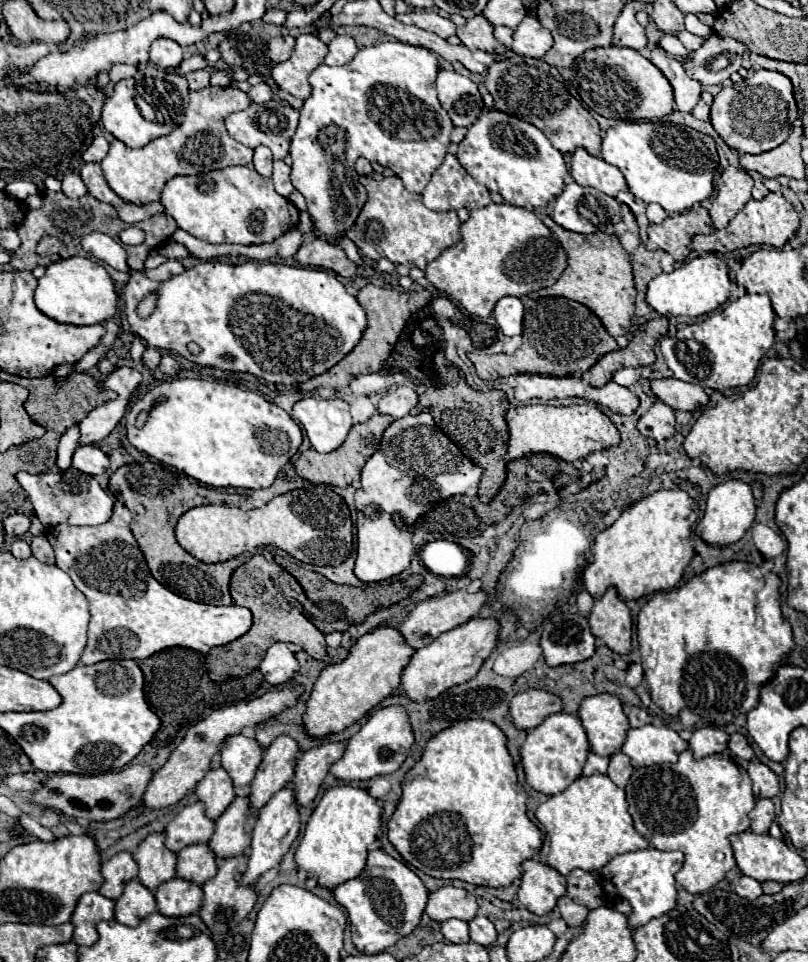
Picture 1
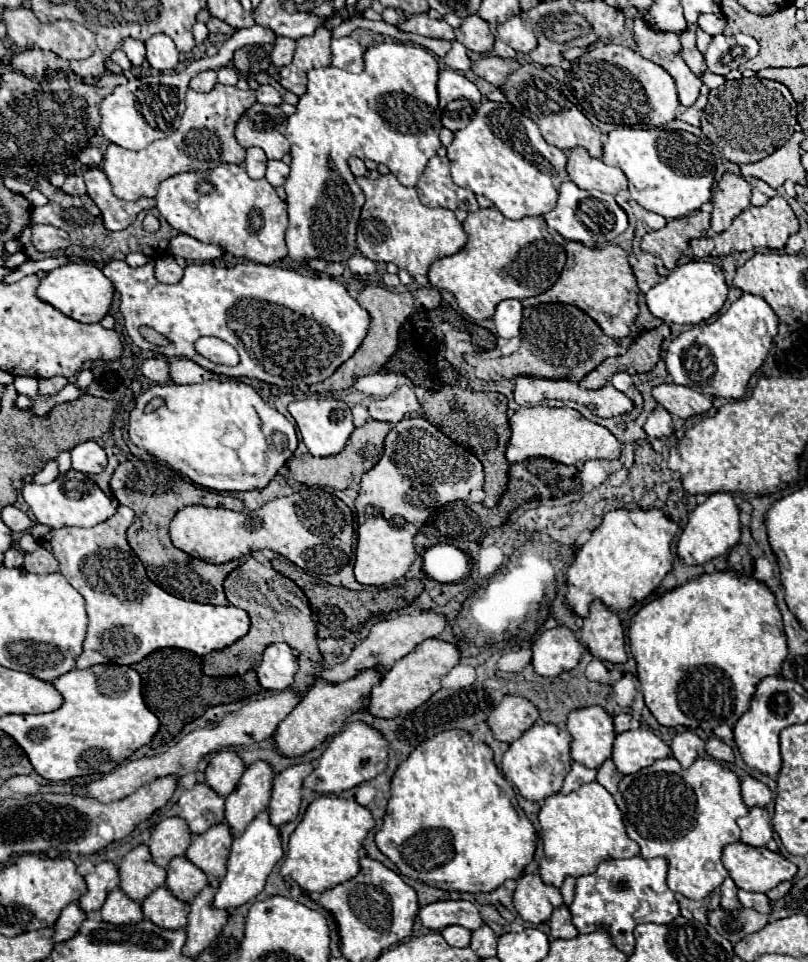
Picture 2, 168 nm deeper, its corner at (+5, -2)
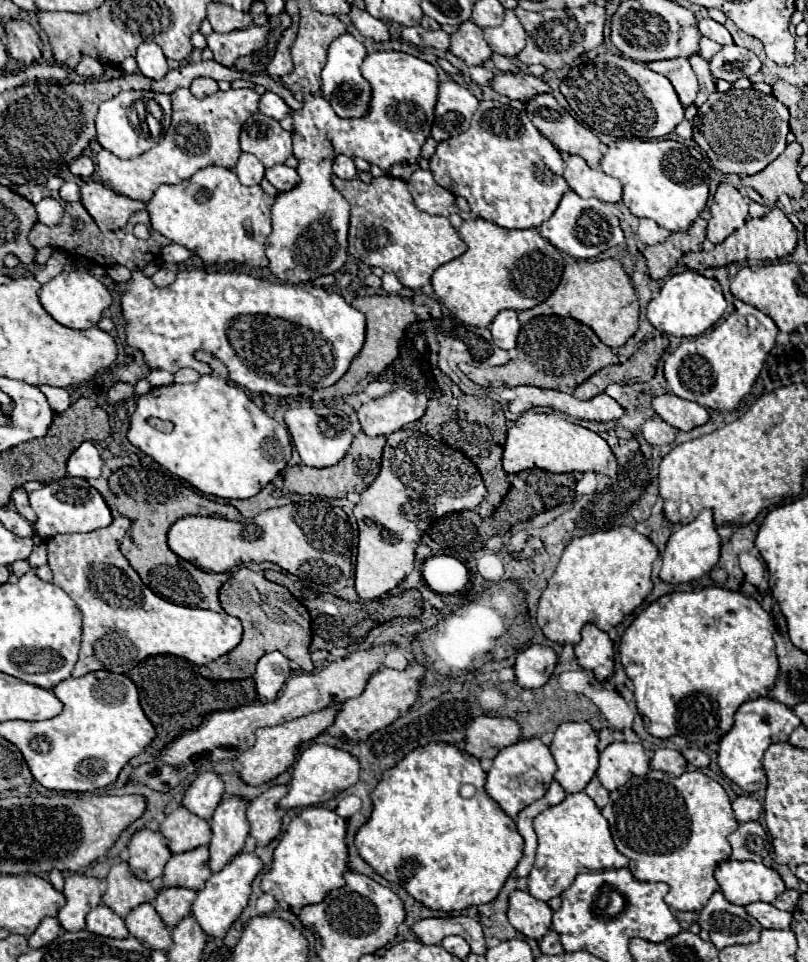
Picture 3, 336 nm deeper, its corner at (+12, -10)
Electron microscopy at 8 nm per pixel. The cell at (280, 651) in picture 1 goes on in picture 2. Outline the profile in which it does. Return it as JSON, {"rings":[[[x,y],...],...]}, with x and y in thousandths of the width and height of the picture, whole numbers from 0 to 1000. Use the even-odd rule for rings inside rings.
{"rings":[[[335,669],[325,678],[325,686],[318,694],[321,709],[328,717],[355,717],[368,699],[368,684],[355,669]]]}

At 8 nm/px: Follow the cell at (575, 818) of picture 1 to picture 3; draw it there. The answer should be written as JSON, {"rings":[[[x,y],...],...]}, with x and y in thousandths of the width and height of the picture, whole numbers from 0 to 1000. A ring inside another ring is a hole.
{"rings":[[[723,823],[703,825],[693,836],[668,844],[661,850],[661,863],[666,869],[666,881],[661,902],[653,909],[653,927],[671,938],[693,931],[708,919],[713,909],[723,904],[755,904],[777,900],[777,892],[770,890],[760,879],[750,850]]]}

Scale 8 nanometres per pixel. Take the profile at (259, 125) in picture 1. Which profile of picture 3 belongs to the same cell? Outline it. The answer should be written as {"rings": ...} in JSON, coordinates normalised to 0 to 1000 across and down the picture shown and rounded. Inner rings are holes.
{"rings":[[[314,119],[300,131],[297,152],[300,158],[314,160],[329,175],[334,175],[349,170],[361,160],[361,139],[342,125]]]}

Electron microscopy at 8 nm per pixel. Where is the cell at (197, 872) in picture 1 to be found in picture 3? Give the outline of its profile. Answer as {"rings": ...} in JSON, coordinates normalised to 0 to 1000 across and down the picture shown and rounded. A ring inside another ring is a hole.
{"rings":[[[203,923],[193,931],[193,948],[208,965],[215,965],[228,952],[235,950],[243,927],[233,923]]]}

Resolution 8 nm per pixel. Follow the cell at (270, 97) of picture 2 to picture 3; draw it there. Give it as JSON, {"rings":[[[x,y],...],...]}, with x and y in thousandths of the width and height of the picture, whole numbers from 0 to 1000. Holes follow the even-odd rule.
{"rings":[[[329,96],[324,102],[322,102],[322,116],[339,123],[339,125],[349,125],[354,123],[361,114],[359,110],[339,96]]]}

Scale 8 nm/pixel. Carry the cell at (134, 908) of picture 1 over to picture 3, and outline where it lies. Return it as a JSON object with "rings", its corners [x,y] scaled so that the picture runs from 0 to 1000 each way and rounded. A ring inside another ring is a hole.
{"rings":[[[129,940],[114,944],[106,950],[106,967],[131,975],[158,975],[158,965],[153,956]]]}

